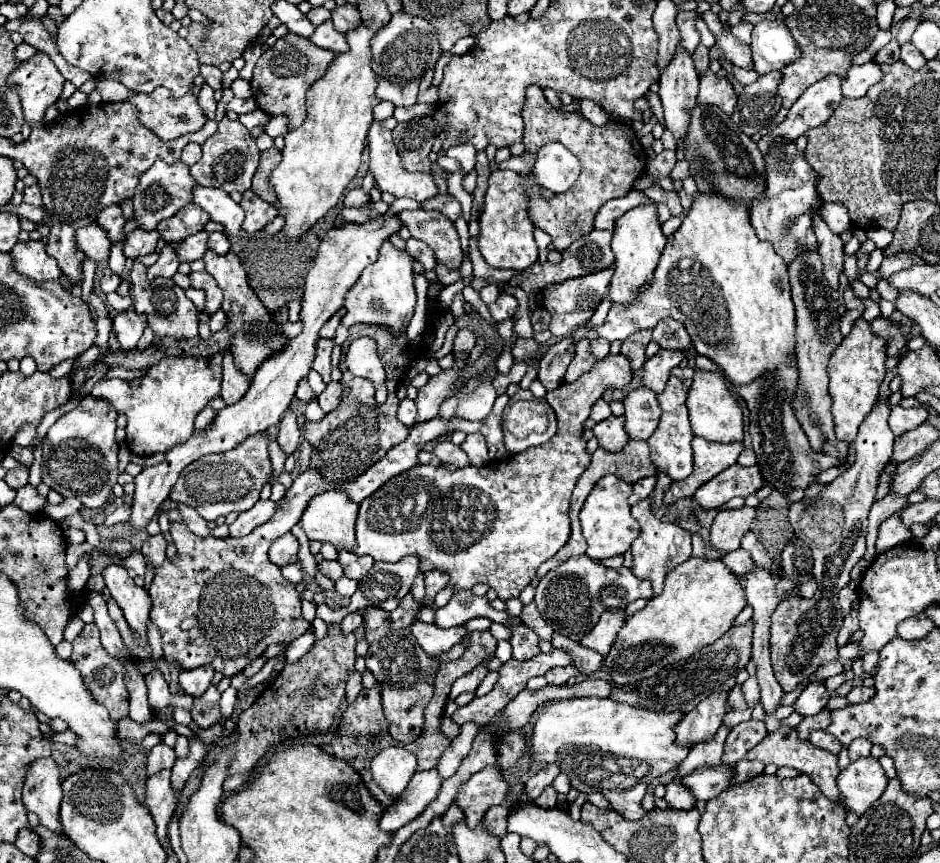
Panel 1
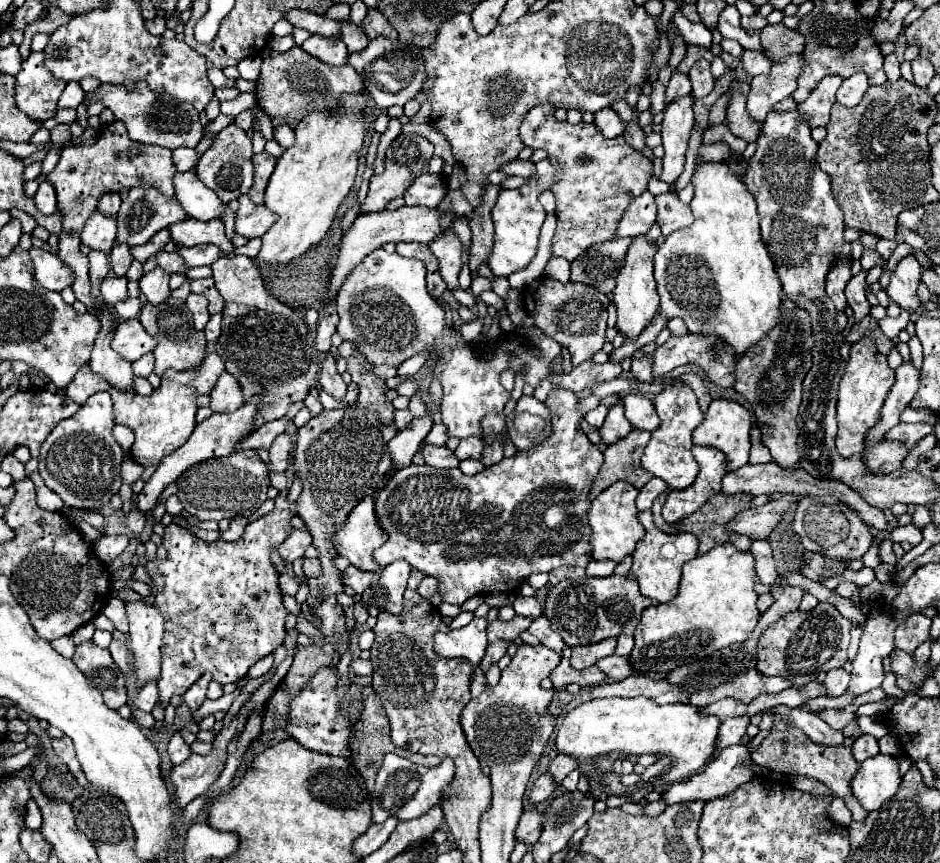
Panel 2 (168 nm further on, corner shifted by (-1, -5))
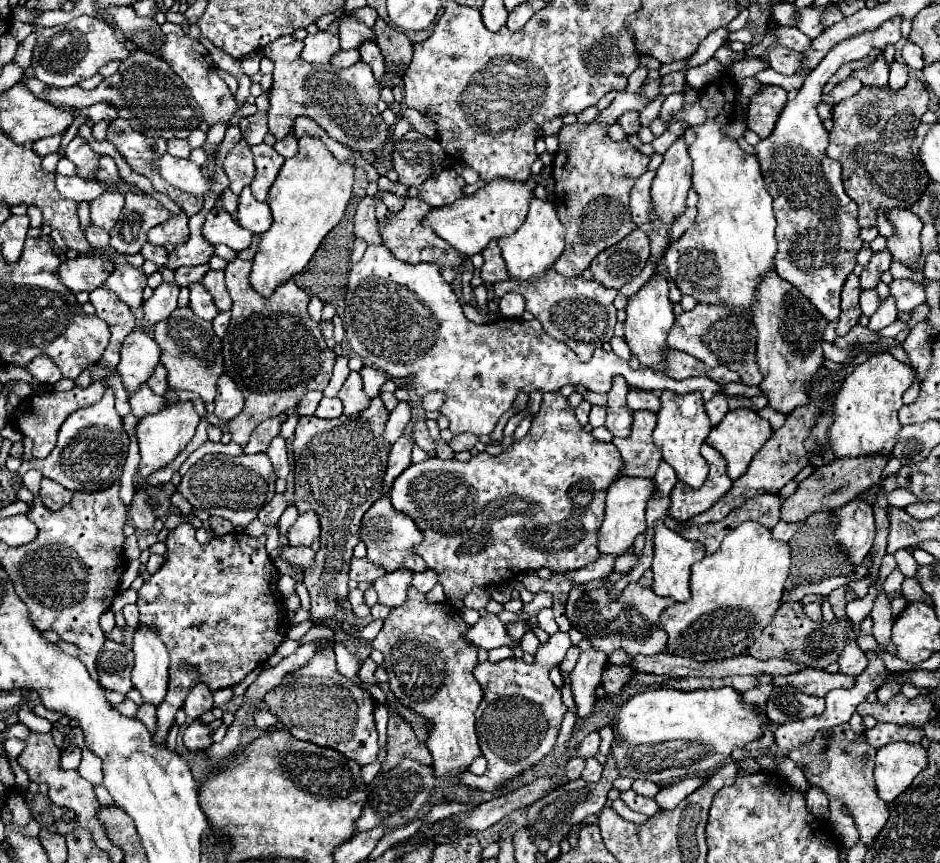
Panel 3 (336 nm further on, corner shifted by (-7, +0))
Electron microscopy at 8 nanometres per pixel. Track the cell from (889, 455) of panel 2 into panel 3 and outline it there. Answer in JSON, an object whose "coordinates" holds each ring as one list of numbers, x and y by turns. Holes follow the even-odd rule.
{"coordinates":[[859,457,859,459,833,459,829,465,815,469,813,475,809,475,805,481,799,483,797,491,785,499,781,505,781,521,805,521,815,511,833,511,843,507,847,501,855,499,861,491,865,491,869,485,879,483,881,471,887,465,887,457]]}

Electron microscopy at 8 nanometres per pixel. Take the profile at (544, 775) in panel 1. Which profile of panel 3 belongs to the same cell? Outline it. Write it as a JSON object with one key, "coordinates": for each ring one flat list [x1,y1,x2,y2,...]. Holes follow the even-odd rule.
{"coordinates":[[597,731,589,733,583,741,581,741,581,749,579,749,579,757,583,759,589,759,593,757,597,751,599,751,599,745,601,745,601,735]]}

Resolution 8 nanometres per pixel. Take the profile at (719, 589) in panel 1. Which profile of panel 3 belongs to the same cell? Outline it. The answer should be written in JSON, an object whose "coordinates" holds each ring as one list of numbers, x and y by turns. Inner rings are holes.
{"coordinates":[[741,523,723,539,719,551,693,565,691,599,675,603,661,615,661,627,669,633,669,653,691,655,697,661,745,653,779,609,789,569,789,543,773,539,771,529,761,523]]}

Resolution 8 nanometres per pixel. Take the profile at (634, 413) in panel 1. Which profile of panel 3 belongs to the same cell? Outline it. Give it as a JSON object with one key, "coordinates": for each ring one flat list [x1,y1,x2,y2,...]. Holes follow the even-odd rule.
{"coordinates":[[631,389,627,395,627,405,633,411,659,411,659,397,653,391,643,391,643,389]]}

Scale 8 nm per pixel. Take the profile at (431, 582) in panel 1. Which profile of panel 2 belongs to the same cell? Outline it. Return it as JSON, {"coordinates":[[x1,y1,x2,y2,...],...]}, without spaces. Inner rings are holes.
{"coordinates":[[425,576,425,578,423,578,423,582,419,584,417,592,419,592,425,600,431,600,431,596,437,592,437,580,435,580,435,578,431,578,431,576]]}

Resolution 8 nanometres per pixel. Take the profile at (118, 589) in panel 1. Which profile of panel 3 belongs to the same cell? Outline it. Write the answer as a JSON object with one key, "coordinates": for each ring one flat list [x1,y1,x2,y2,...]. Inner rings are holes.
{"coordinates":[[139,627,133,639,135,667,131,673,135,689,141,693,145,703,159,705,167,693,167,669,169,669,169,651,147,627]]}

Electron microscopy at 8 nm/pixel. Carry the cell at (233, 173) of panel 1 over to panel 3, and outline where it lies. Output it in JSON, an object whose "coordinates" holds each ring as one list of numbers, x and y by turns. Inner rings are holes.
{"coordinates":[[241,139,233,151,225,157,225,173,231,179,231,191,235,195,241,193,243,187,251,185,253,177,255,177,255,165,253,165,253,155,251,155,251,147]]}

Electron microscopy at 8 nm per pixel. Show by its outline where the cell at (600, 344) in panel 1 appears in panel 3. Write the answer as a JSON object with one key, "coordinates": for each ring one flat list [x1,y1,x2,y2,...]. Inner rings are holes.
{"coordinates":[[613,337,611,341,611,347,613,347,613,351,623,359,623,361,629,361,629,357,631,357,631,351,629,351,629,345,621,339,621,337]]}

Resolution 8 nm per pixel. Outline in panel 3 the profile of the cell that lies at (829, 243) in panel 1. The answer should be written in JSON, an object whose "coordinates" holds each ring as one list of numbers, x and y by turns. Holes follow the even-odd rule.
{"coordinates":[[851,273,843,285,843,293,841,293,841,315,837,317,837,337,849,333,851,327,855,327,859,323,861,317,861,307,859,307,859,277,855,273]]}

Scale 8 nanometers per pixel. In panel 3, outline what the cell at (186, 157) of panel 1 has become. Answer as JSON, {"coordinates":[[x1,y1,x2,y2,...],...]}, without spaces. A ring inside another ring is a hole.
{"coordinates":[[169,139,167,141,167,151,175,157,181,157,181,159,187,159,189,153,191,153,191,147,187,143,187,139]]}

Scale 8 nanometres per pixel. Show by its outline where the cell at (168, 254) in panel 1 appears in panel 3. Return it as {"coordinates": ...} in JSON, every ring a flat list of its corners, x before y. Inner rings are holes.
{"coordinates":[[161,283,153,297,147,299,143,303,143,315,145,315,145,321,149,325,155,325,157,321,163,321,165,317,169,317,173,313,173,309,177,309,177,295,179,295,179,285,173,283]]}

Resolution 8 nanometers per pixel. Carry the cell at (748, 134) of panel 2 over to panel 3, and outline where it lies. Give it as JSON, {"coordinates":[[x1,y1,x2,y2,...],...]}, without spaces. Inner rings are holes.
{"coordinates":[[765,85,749,103,749,129,755,131,761,139,773,133,773,125,777,123,777,113,781,113,781,105,787,101,787,91,783,87]]}

